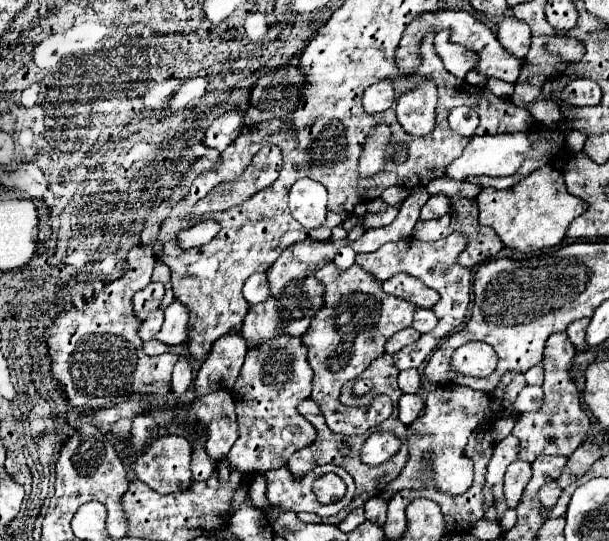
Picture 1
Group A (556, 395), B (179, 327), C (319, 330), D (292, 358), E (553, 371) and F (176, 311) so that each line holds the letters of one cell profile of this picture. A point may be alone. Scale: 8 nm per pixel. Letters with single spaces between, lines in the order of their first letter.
A E
B F
C
D

